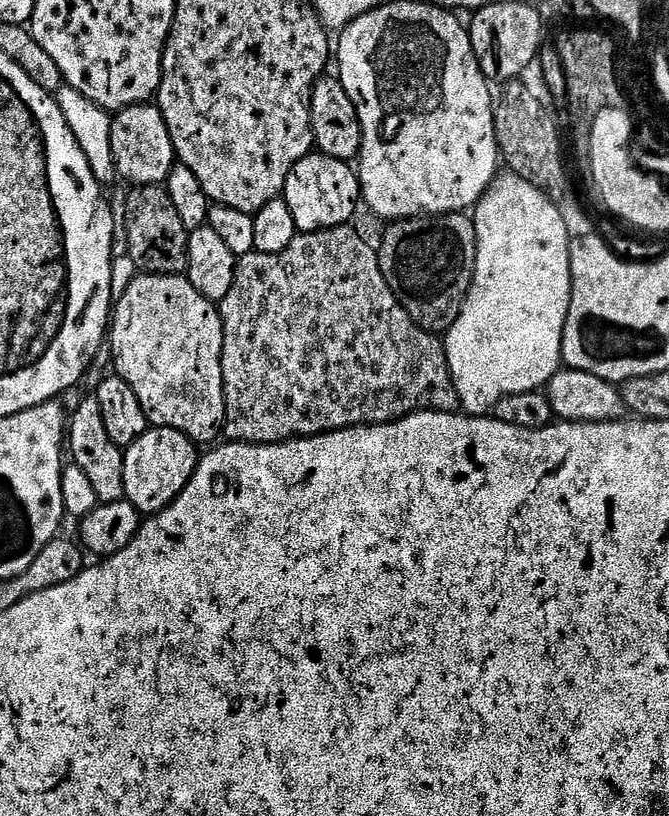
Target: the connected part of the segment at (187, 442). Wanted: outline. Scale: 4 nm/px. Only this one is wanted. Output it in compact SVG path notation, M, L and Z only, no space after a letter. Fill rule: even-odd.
M149 427L133 444L123 449L123 499L132 503L141 514L161 512L179 498L192 475L196 473L196 451L198 452L197 445L186 434L173 428Z

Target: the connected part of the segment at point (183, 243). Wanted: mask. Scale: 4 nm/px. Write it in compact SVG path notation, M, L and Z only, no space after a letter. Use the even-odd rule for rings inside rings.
M140 186L128 196L128 256L139 271L153 276L178 276L188 270L188 233L170 202L167 191L160 186Z

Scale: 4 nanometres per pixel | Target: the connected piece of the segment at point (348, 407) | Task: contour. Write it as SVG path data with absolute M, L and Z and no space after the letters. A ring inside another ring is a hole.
M341 226L338 228L326 228L322 232L305 232L297 234L294 242L286 250L278 254L266 254L265 252L251 252L239 257L236 265L236 277L234 286L230 286L230 294L219 301L220 317L224 320L224 355L219 357L222 364L222 374L224 375L224 391L222 399L224 401L224 431L223 435L232 442L243 442L246 444L283 444L286 440L295 440L306 436L320 436L323 432L336 432L339 428L354 428L361 424L389 424L392 420L400 420L403 416L408 416L411 412L423 412L431 410L433 412L456 412L460 408L460 396L456 393L456 387L452 381L453 369L450 367L450 358L444 353L444 346L439 335L433 334L419 328L412 319L408 311L400 305L400 300L390 290L386 278L380 269L380 258L375 247L372 248L352 229L352 226Z

